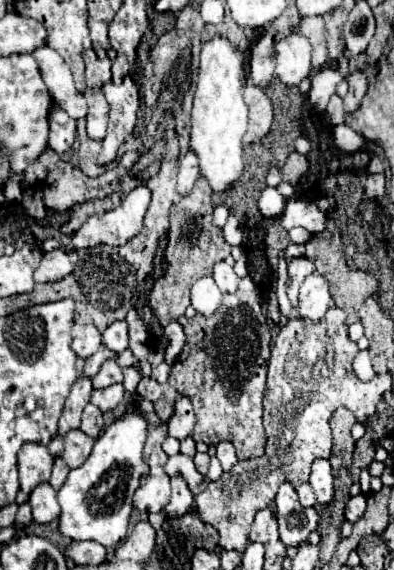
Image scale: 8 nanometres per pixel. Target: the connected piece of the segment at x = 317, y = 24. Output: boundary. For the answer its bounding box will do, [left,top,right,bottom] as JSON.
[300,17,328,71]

